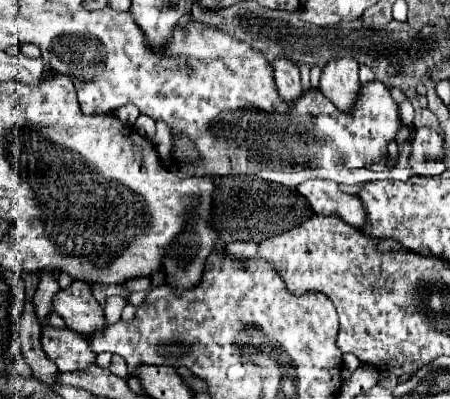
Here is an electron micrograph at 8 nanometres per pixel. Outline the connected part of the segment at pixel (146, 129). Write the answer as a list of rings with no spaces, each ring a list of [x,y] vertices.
[[[140,114],[138,116],[138,120],[136,120],[136,130],[144,136],[144,138],[154,138],[154,130],[156,130],[156,122],[150,118],[150,116],[144,116],[144,114]]]

